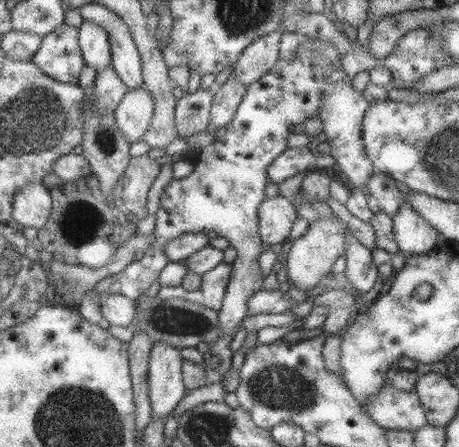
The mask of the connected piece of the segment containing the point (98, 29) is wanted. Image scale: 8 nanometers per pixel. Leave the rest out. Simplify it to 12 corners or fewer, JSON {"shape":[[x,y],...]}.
{"shape":[[83,21],[80,46],[86,65],[97,72],[112,65],[110,33]]}

